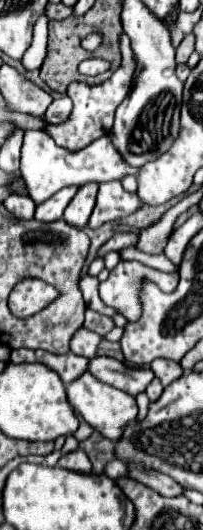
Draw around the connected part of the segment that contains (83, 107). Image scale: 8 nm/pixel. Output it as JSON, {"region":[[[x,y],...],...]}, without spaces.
{"region":[[[121,35],[121,53],[123,53],[121,67],[105,83],[87,85],[87,83],[77,83],[75,81],[75,83],[69,85],[69,97],[73,101],[73,113],[71,113],[69,121],[61,123],[61,125],[45,127],[45,131],[55,139],[55,143],[59,147],[69,149],[69,151],[79,151],[79,149],[87,147],[89,143],[93,143],[95,139],[99,139],[99,137],[103,137],[111,131],[115,109],[127,97],[127,93],[131,91],[133,75],[135,75],[135,55],[133,55],[133,49],[131,49],[131,43],[129,43],[127,35]]]}

